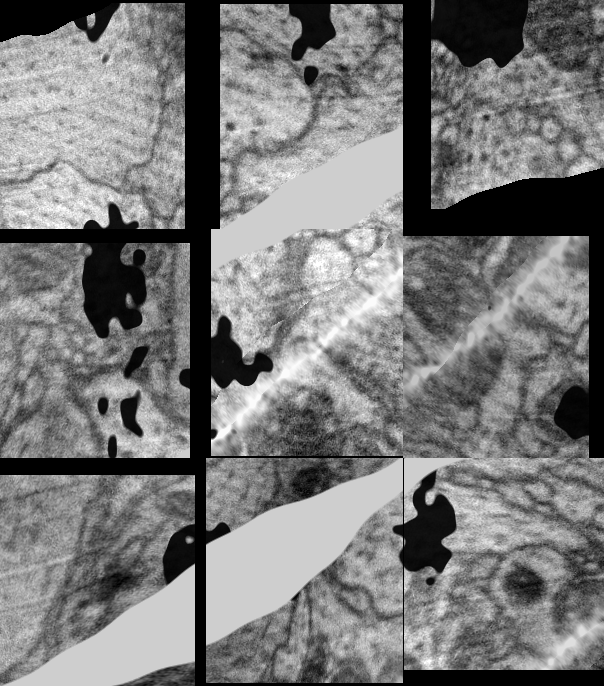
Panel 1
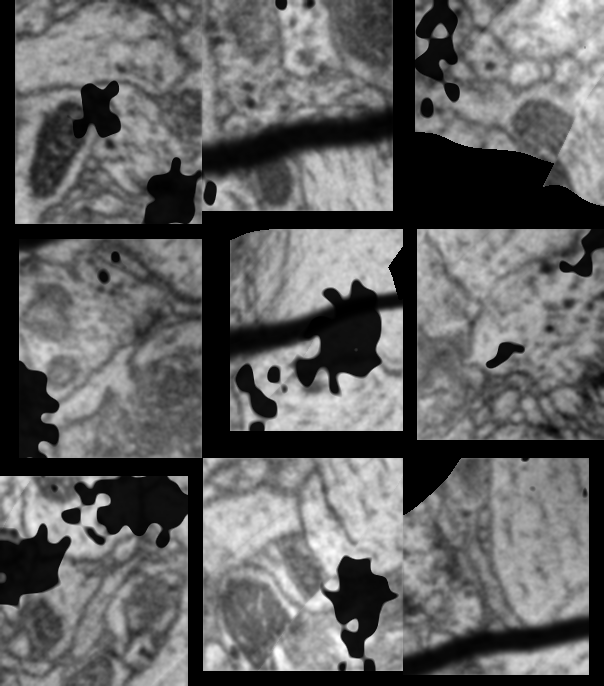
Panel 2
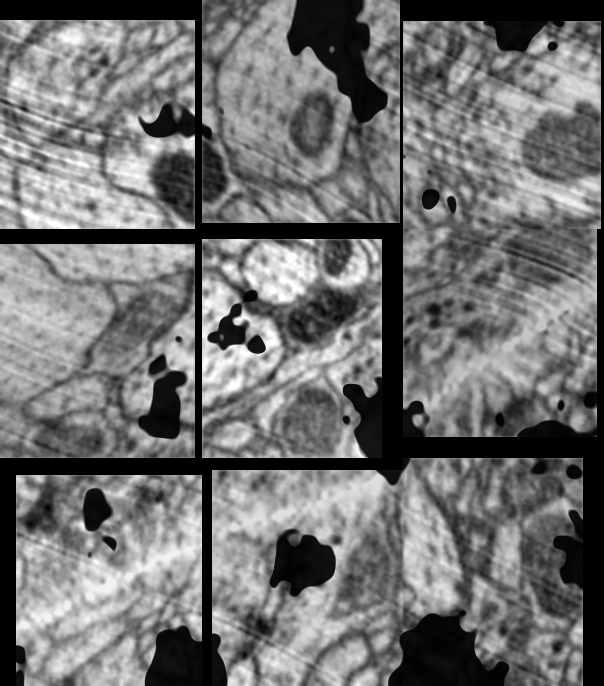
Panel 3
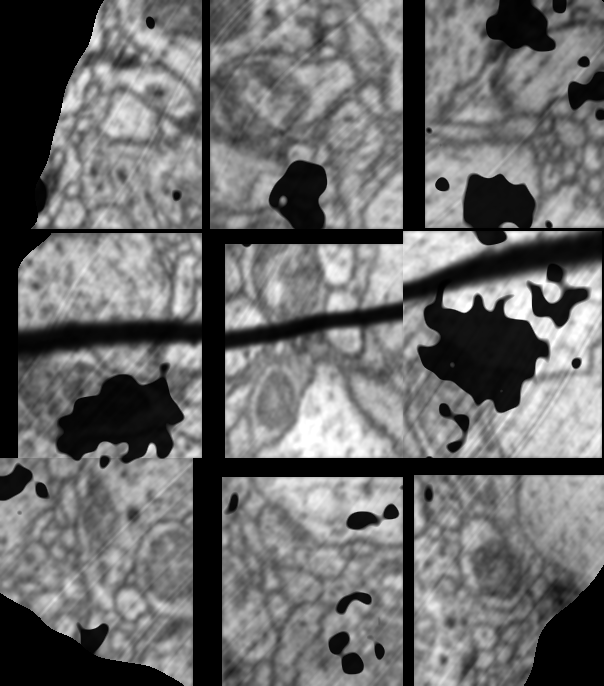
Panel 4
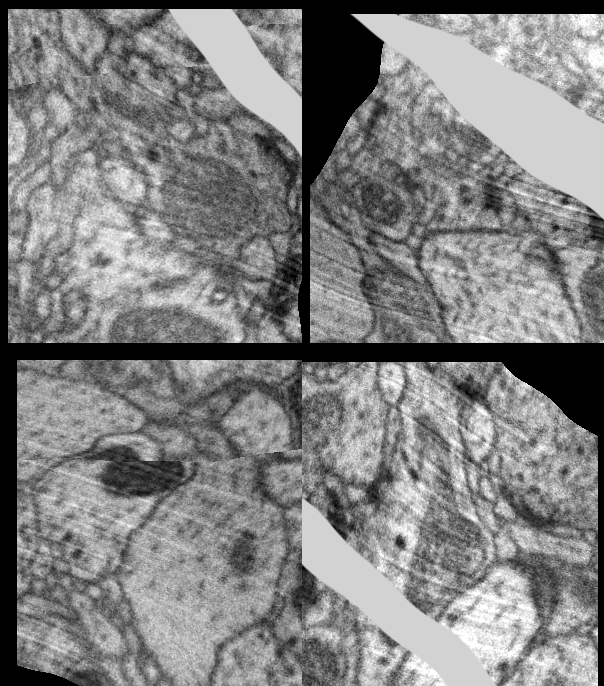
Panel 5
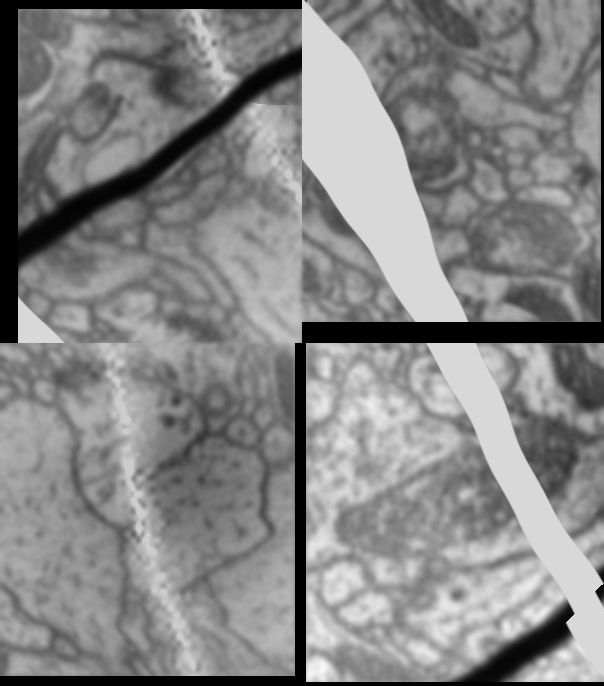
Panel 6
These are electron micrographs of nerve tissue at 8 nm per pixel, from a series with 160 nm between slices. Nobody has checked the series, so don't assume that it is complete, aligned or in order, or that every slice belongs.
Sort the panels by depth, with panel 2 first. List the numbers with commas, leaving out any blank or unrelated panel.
2, 1, 6, 4, 5, 3

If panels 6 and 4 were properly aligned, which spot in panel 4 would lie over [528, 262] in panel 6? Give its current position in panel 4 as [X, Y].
[273, 298]

